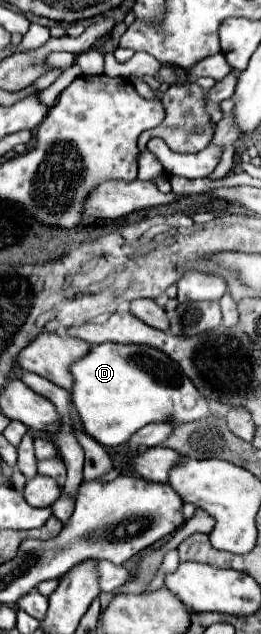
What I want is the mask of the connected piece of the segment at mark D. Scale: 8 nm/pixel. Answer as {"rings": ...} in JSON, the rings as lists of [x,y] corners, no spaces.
{"rings":[[[101,343],[79,359],[73,367],[73,399],[81,415],[83,429],[101,445],[123,445],[129,437],[147,423],[165,421],[189,423],[209,417],[209,405],[203,401],[189,377],[159,349],[147,345],[121,345]]]}

